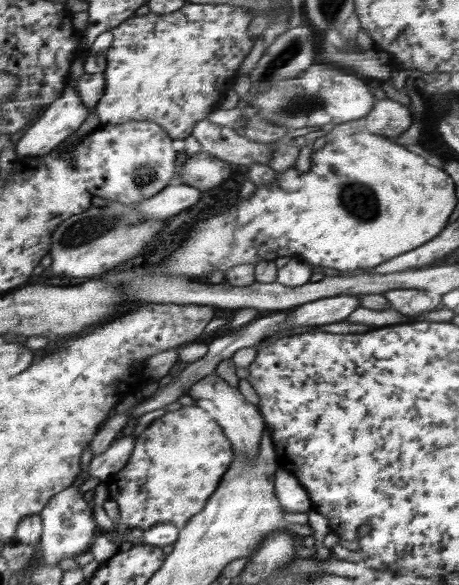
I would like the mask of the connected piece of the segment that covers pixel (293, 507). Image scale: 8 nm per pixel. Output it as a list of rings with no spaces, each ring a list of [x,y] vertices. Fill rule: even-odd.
[[[278,469],[275,475],[275,495],[284,512],[306,512],[312,506],[304,486],[286,470]]]

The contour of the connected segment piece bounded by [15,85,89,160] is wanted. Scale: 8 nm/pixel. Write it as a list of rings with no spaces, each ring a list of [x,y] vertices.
[[[74,85],[67,86],[65,93],[57,101],[54,101],[48,110],[44,110],[32,122],[20,140],[17,140],[15,151],[18,160],[23,160],[25,157],[47,155],[52,149],[58,147],[65,138],[78,130],[88,115],[89,110],[82,104],[77,89]]]

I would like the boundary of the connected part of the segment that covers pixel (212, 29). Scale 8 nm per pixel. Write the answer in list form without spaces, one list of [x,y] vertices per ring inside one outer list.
[[[184,4],[172,14],[146,14],[128,18],[111,30],[112,45],[106,50],[105,91],[95,106],[98,128],[131,120],[159,124],[174,139],[193,134],[195,122],[204,120],[225,96],[230,78],[237,73],[258,36],[249,33],[253,14],[246,7],[228,4]]]

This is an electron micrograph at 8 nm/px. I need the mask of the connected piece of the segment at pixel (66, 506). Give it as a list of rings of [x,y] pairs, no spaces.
[[[70,486],[69,489],[62,490],[54,496],[39,512],[43,533],[37,543],[40,551],[37,551],[36,555],[42,556],[42,565],[58,565],[61,558],[76,557],[88,551],[97,536],[102,533],[102,529],[93,517],[93,504],[86,501],[83,495],[80,488]]]

